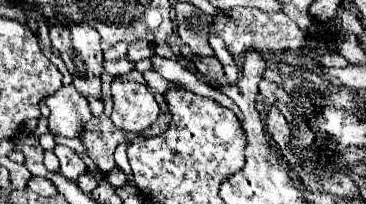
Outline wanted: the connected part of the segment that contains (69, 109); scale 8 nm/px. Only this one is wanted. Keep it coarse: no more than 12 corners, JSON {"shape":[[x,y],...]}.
{"shape":[[72,85],[48,97],[50,133],[80,139],[92,119]]}

